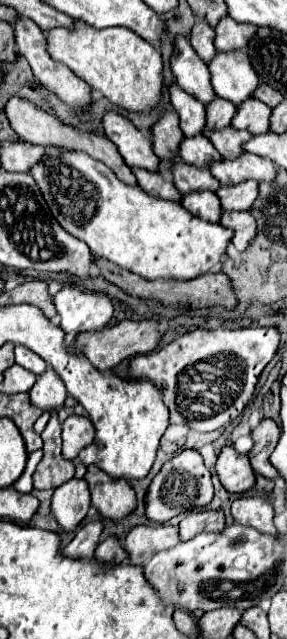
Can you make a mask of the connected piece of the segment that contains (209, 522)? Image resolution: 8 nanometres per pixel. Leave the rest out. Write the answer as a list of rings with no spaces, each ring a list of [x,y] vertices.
[[[221,510],[191,512],[179,522],[179,540],[187,542],[201,532],[221,532],[225,528],[225,516]]]

